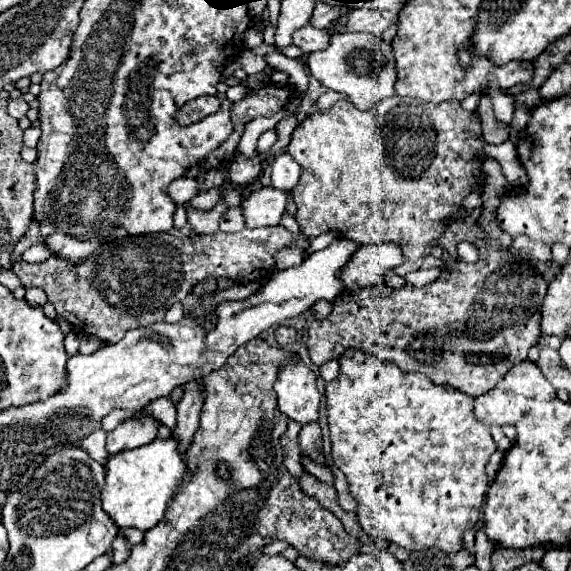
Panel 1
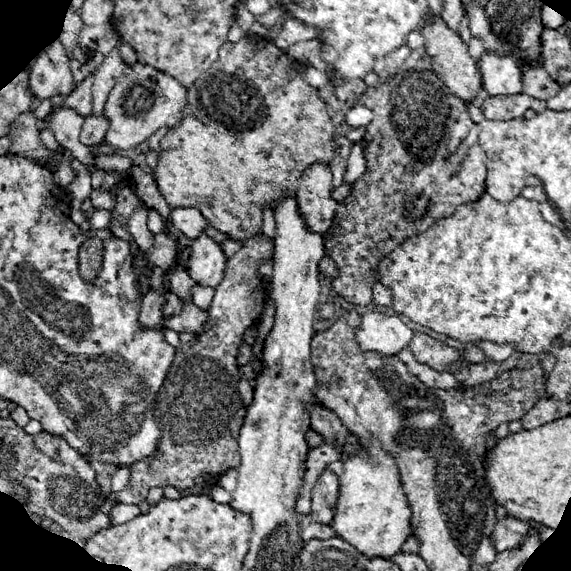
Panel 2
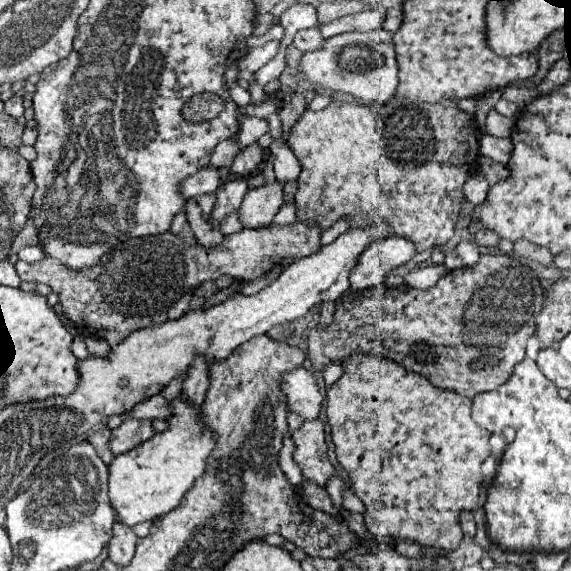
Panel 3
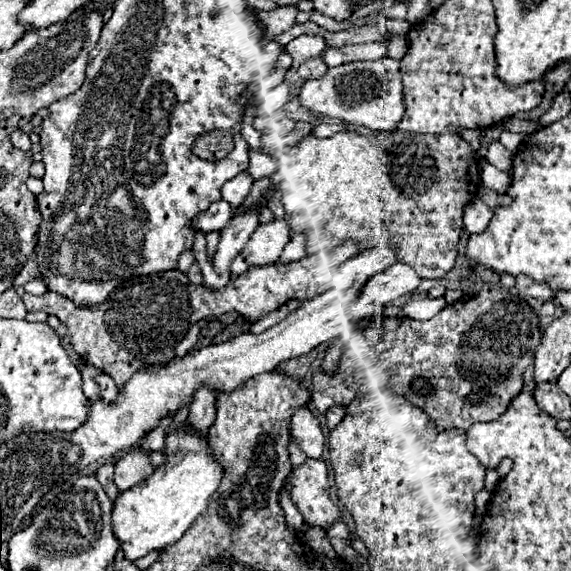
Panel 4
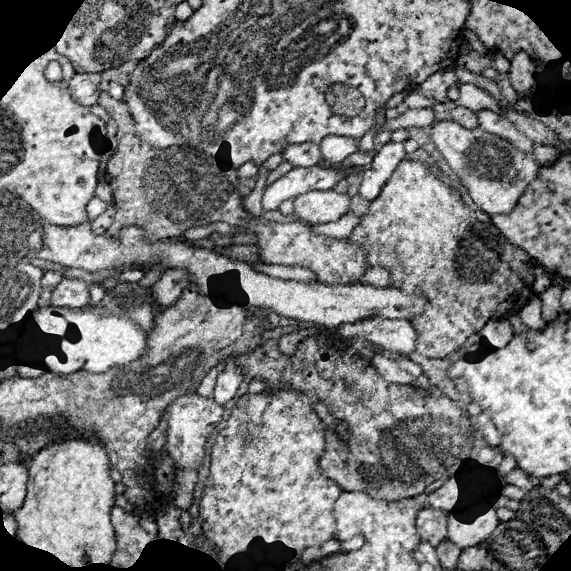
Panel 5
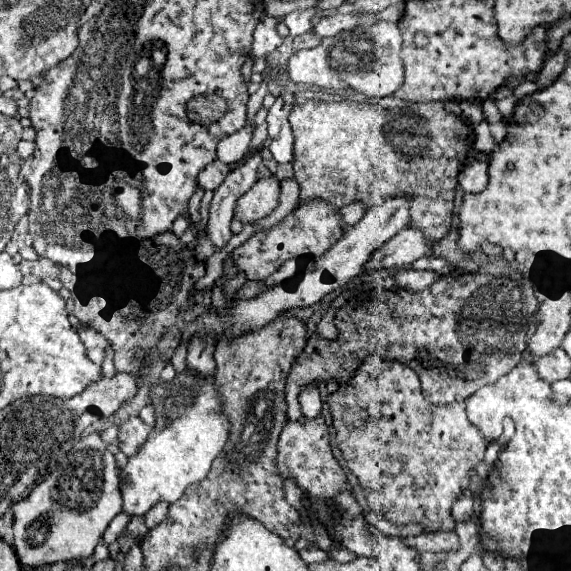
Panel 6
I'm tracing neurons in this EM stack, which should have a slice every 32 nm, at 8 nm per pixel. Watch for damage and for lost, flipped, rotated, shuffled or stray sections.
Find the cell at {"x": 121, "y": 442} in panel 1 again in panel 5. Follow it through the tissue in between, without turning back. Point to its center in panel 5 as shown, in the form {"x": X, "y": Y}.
{"x": 73, "y": 293}

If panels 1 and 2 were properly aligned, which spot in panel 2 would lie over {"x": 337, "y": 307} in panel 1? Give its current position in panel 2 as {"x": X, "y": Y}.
{"x": 332, "y": 254}

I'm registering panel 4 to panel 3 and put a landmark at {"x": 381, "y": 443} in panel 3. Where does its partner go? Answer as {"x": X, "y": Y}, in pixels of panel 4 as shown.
{"x": 383, "y": 484}

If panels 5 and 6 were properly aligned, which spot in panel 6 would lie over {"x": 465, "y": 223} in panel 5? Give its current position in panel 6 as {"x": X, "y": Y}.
{"x": 378, "y": 119}

